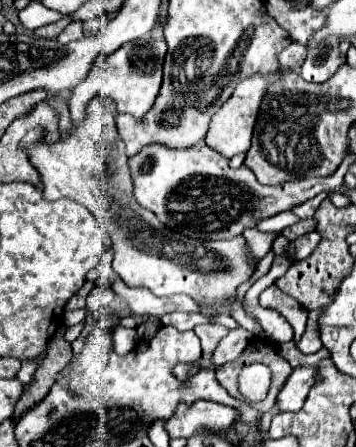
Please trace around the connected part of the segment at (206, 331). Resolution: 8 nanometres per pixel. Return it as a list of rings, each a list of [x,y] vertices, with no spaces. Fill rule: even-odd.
[[[205,323],[205,325],[197,325],[193,329],[197,333],[197,337],[201,339],[201,347],[203,347],[203,357],[199,361],[199,365],[205,369],[209,365],[213,365],[213,351],[217,349],[219,341],[229,333],[227,327],[223,325],[211,325],[211,323]]]

